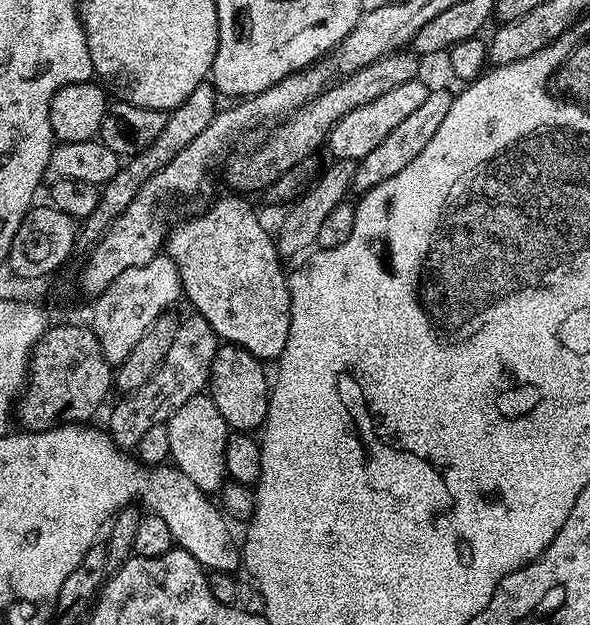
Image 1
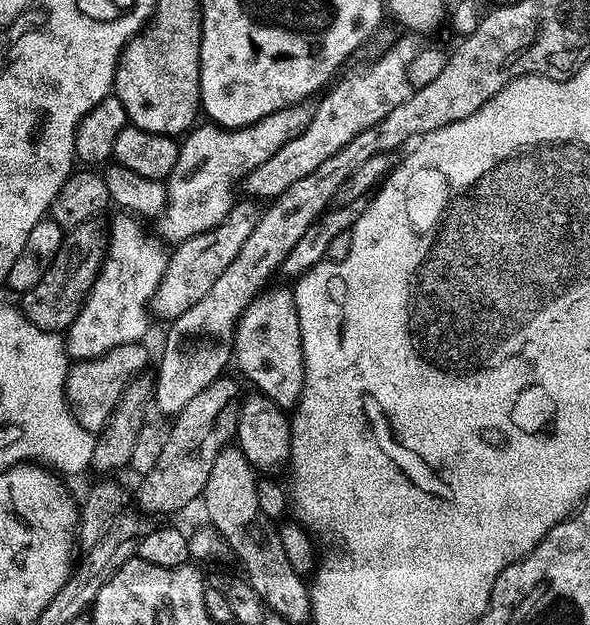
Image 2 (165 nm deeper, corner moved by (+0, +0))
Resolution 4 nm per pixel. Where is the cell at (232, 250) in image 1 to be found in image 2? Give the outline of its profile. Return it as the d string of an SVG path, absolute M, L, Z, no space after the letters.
M265 287L253 297L236 323L232 335L234 364L253 385L285 410L295 409L304 385L302 334L296 313L296 298L291 287Z

